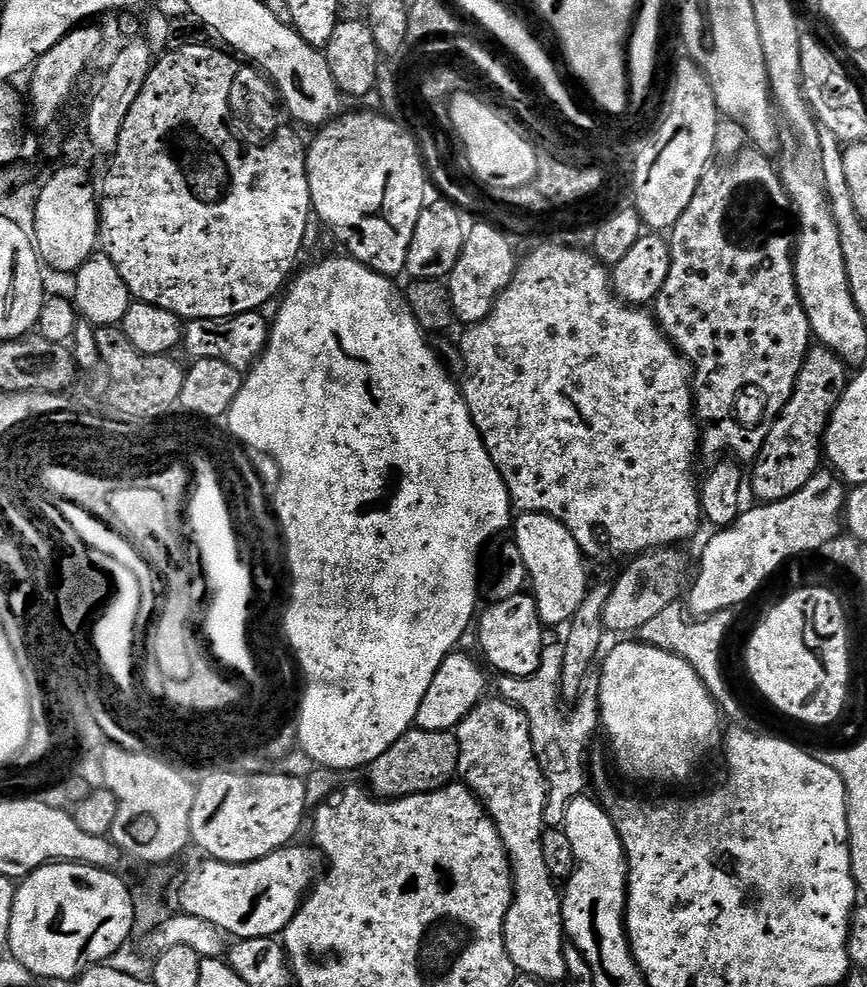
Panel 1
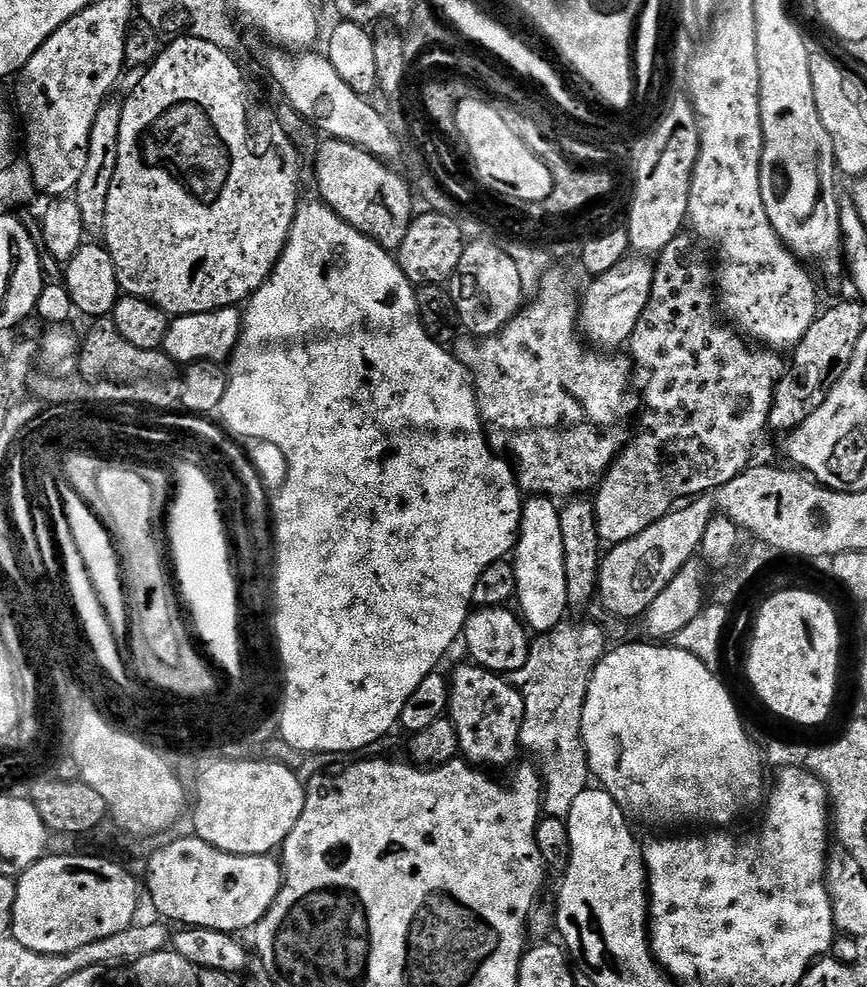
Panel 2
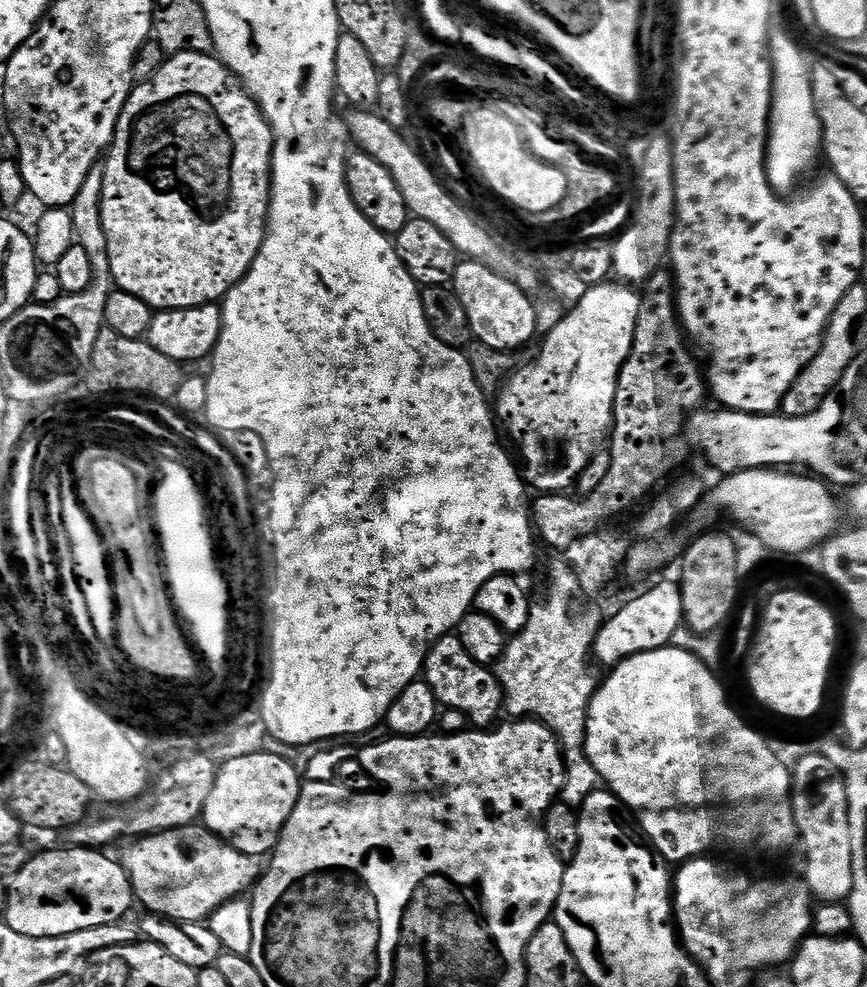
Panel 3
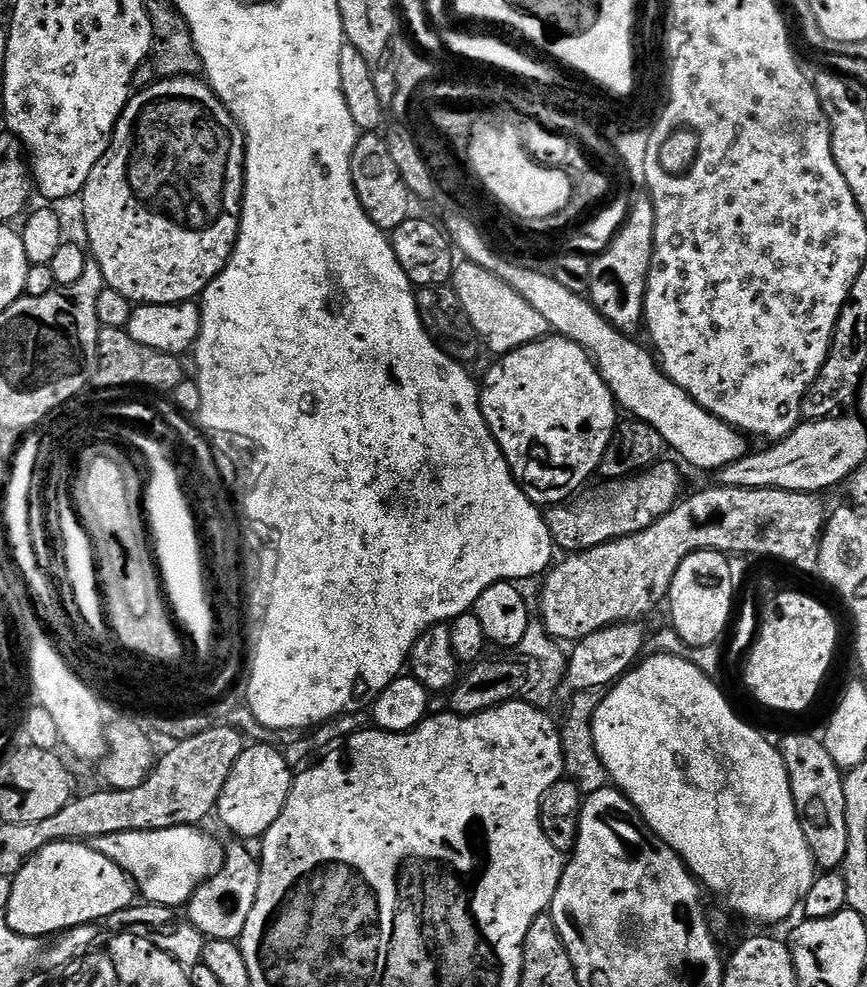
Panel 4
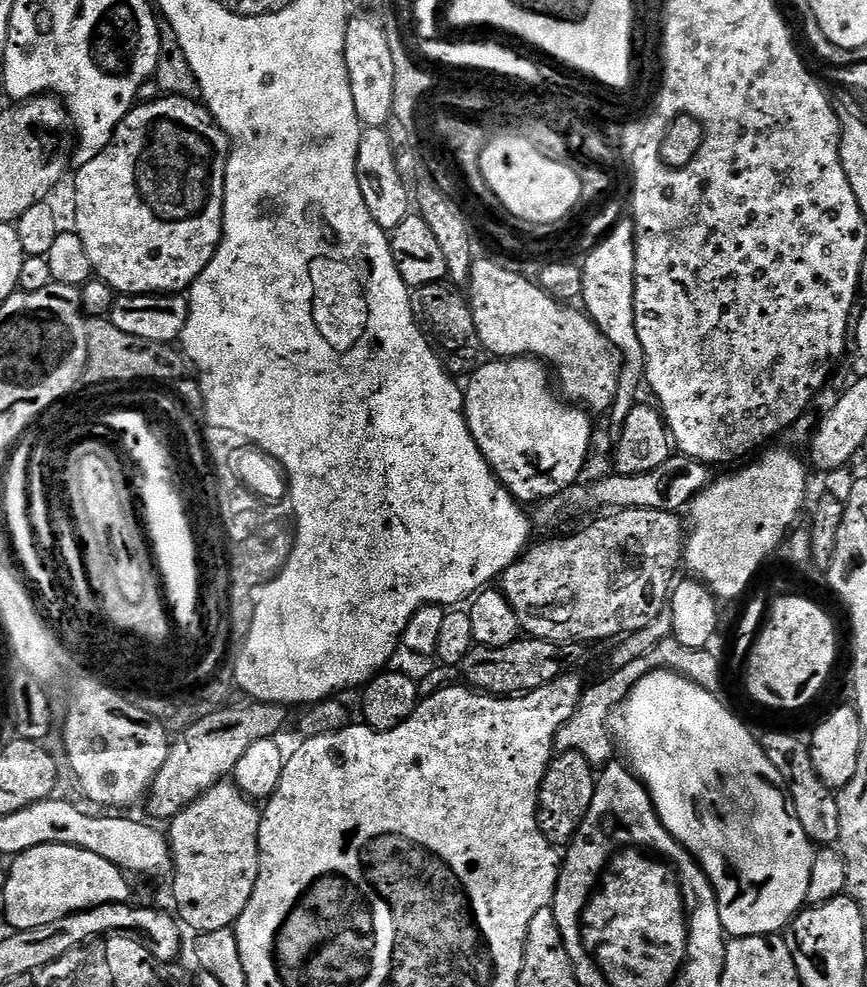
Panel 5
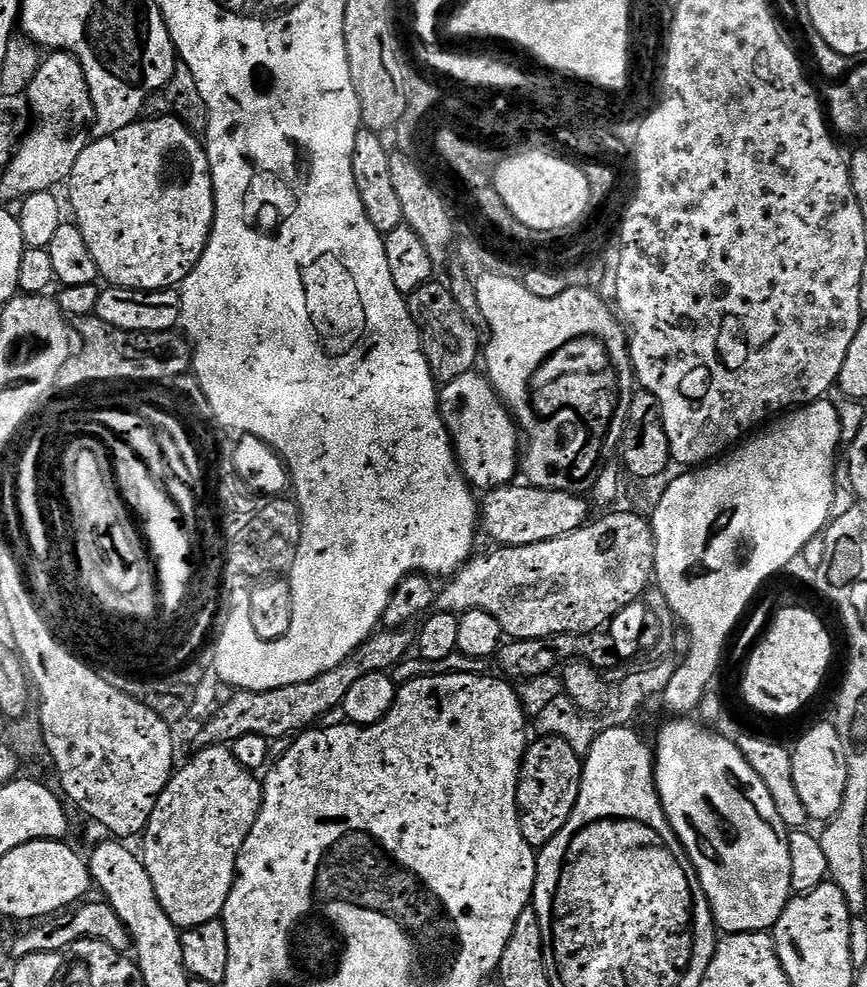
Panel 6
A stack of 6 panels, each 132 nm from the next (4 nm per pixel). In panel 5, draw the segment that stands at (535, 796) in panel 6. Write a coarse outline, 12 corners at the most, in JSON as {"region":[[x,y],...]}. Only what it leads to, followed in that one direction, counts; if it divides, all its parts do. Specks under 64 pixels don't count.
{"region":[[577,752],[553,755],[536,821],[567,846],[594,802],[598,776]]}

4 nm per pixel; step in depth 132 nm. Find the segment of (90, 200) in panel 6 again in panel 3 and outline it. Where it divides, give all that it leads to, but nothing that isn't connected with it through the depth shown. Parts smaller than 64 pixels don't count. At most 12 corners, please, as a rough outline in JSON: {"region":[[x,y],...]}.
{"region":[[215,55],[135,85],[102,164],[115,287],[223,301],[272,128]]}

